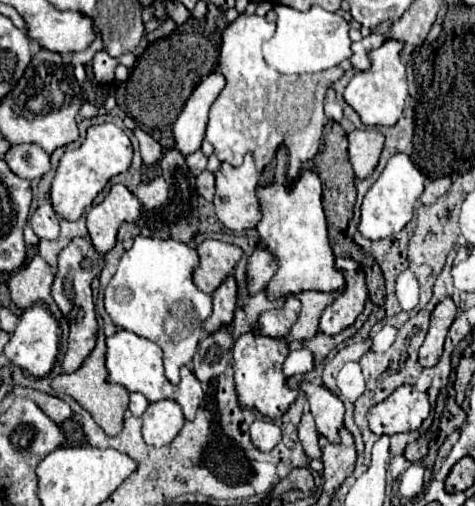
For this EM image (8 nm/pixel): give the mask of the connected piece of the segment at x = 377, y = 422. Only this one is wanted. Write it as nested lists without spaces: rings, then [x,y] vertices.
[[[402,384],[386,400],[374,404],[368,412],[370,430],[378,436],[418,430],[428,418],[430,402],[426,392],[418,392],[410,384]]]

